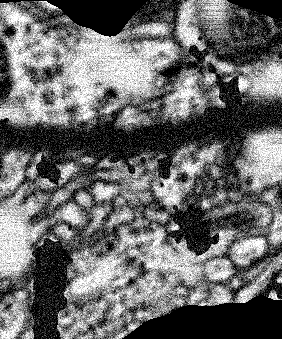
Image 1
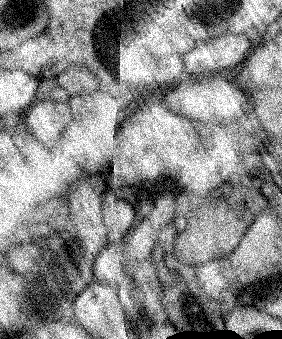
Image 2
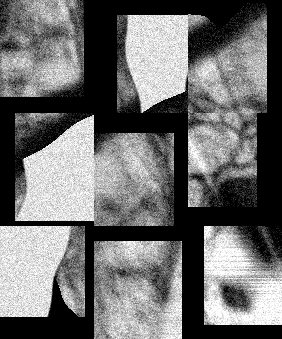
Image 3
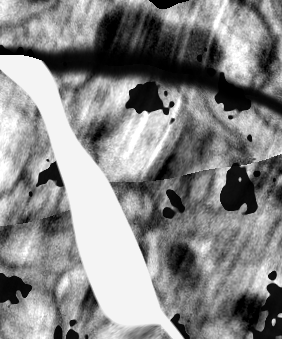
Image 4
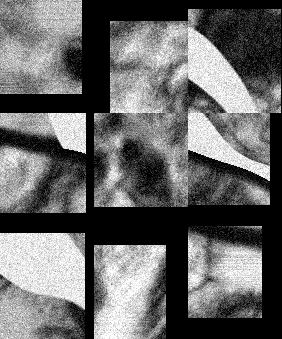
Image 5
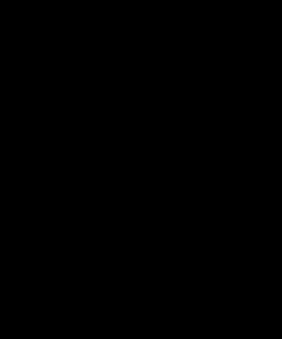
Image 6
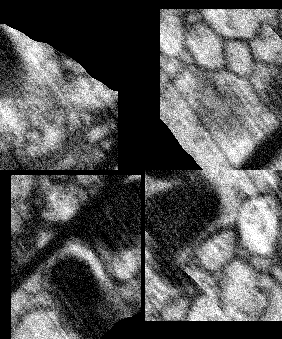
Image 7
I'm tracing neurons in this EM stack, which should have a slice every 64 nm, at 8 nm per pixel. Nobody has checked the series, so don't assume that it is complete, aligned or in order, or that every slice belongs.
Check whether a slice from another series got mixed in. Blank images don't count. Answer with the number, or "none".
1

